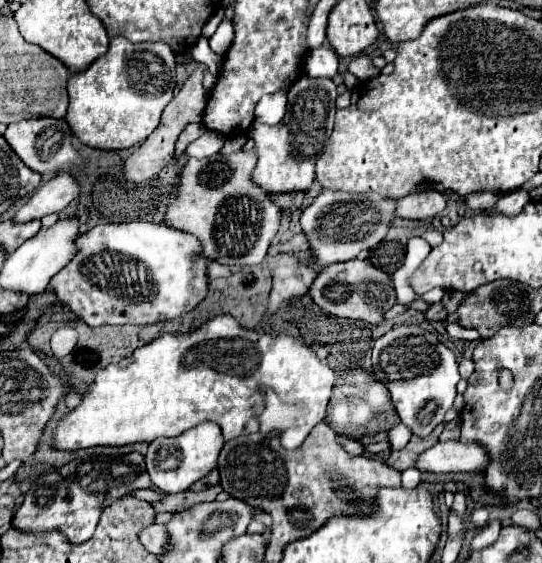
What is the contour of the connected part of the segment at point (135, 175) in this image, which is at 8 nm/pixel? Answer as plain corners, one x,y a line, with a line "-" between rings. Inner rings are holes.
195,70
187,78
187,82
183,84
183,88
179,90
179,94
165,108
165,112
161,116
161,124
157,126
157,130
123,164
123,178
125,178
125,182
129,182
129,184
141,184
141,182
147,182
149,178
157,176
159,170
169,160
173,160
173,154
175,154
175,146
173,144
177,142
177,138
183,132
183,128
187,124
191,124
191,122
201,122
205,104
207,104
207,92
203,88
203,72
201,70

